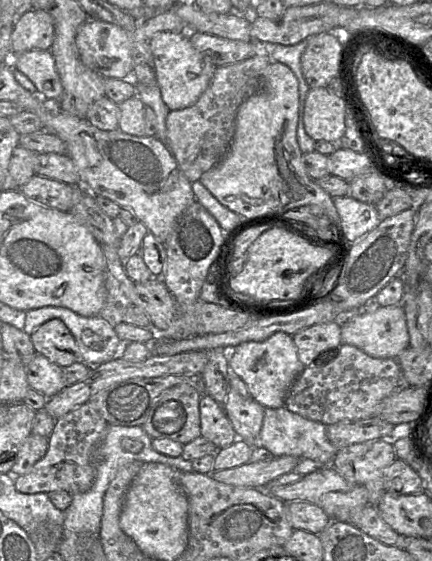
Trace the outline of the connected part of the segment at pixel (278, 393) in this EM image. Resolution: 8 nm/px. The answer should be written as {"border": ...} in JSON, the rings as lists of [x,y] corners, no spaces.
{"border":[[[276,332],[261,342],[249,341],[223,349],[229,349],[228,364],[231,372],[244,381],[251,398],[264,408],[283,407],[293,382],[305,368],[298,358],[292,336],[284,332]]]}

